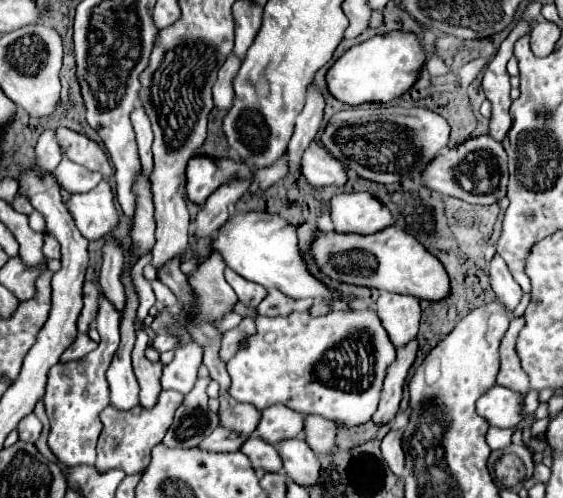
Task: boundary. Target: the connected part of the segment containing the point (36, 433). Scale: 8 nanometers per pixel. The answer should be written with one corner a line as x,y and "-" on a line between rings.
34,413
26,415
26,417
18,423
18,435
20,435
22,441
34,443
34,441
40,437
40,431
42,431
42,423
40,423
40,419
38,419

